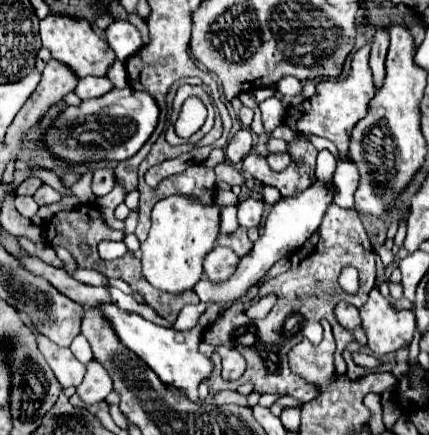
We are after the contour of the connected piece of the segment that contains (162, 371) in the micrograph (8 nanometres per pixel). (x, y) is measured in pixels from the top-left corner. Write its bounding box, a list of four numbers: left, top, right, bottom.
[101,304,213,400]

